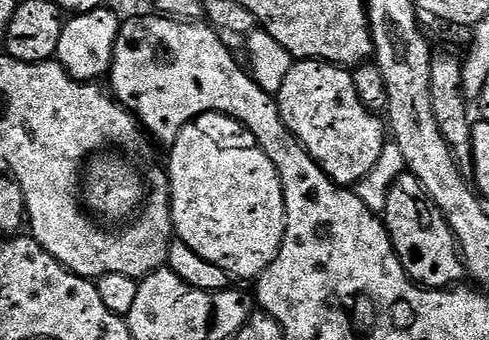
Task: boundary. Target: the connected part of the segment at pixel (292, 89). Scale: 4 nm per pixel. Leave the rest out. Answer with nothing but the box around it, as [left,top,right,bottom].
[276,60,388,188]

